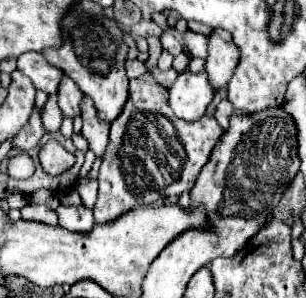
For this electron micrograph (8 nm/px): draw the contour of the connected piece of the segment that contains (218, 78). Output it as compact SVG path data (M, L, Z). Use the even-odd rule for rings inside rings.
M212 28L208 36L208 58L206 72L214 88L226 88L228 78L232 78L238 62L238 48L232 34L224 28Z

